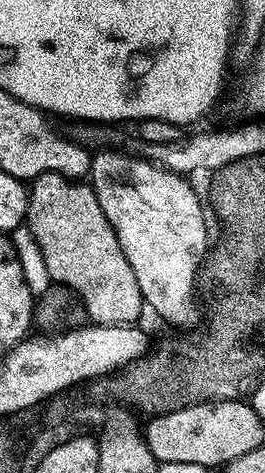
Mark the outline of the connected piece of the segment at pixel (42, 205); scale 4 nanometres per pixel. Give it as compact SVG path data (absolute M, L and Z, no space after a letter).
M44 173L38 175L29 184L30 204L26 210L25 225L30 228L32 237L36 237L40 245L40 253L44 253L44 263L54 283L64 285L75 291L82 299L87 320L91 324L108 326L112 323L110 315L138 315L144 311L144 302L136 276L125 257L120 241L113 231L108 217L100 207L100 201L92 186L85 182L74 182L60 173Z

